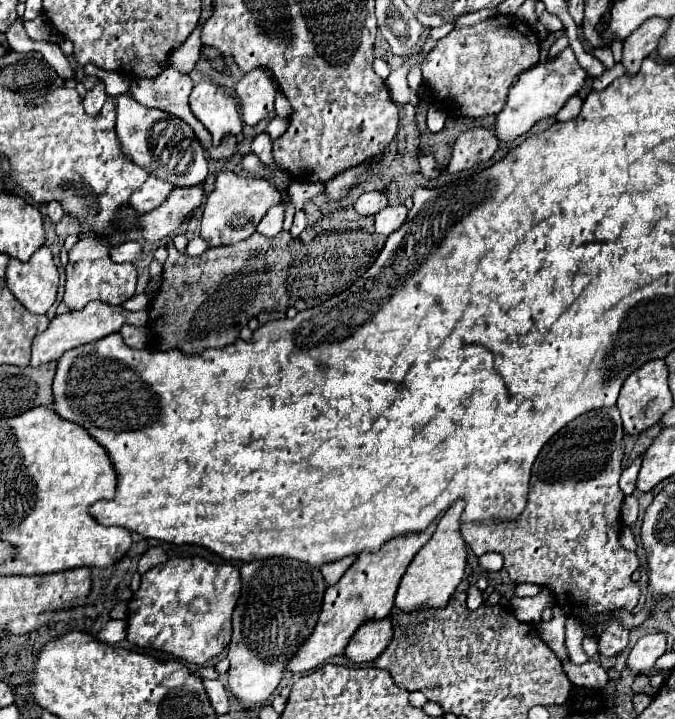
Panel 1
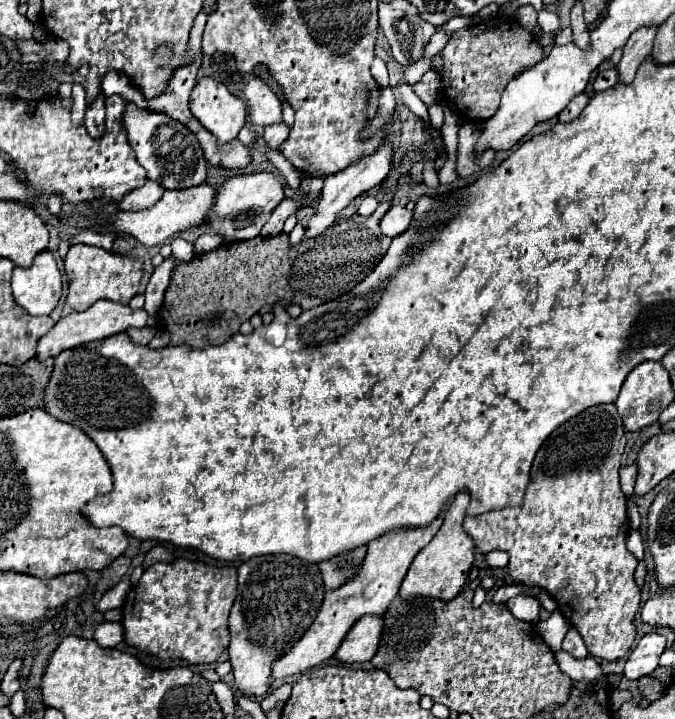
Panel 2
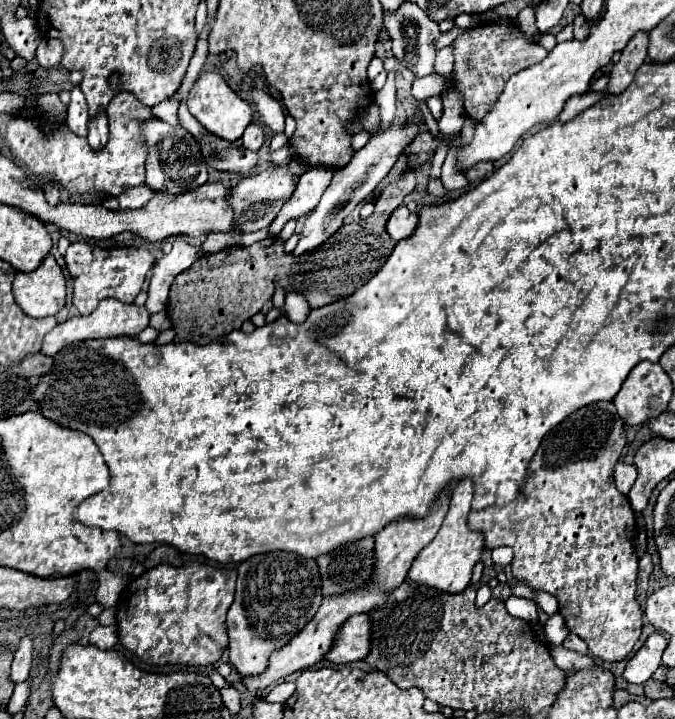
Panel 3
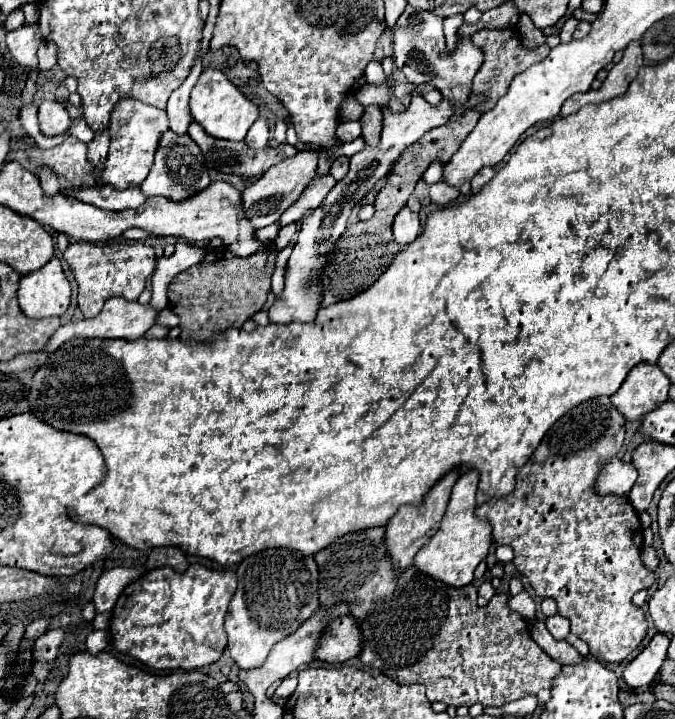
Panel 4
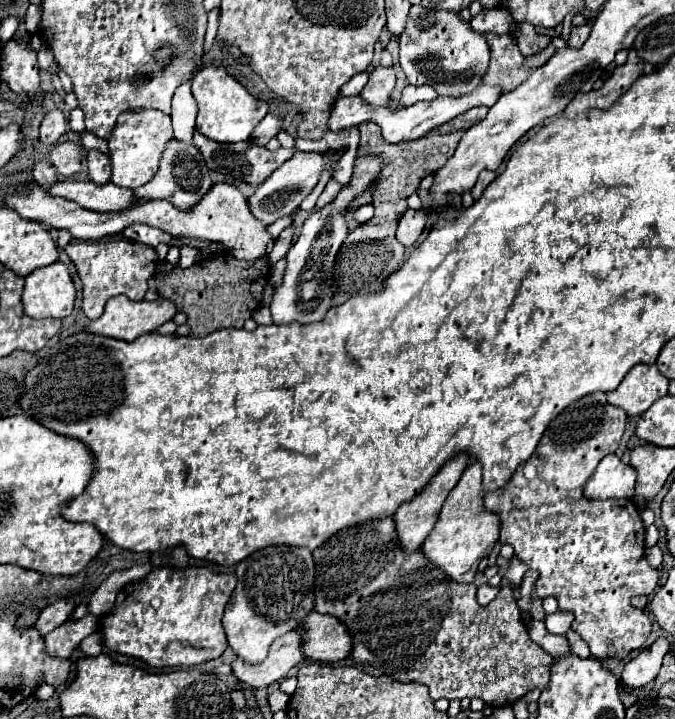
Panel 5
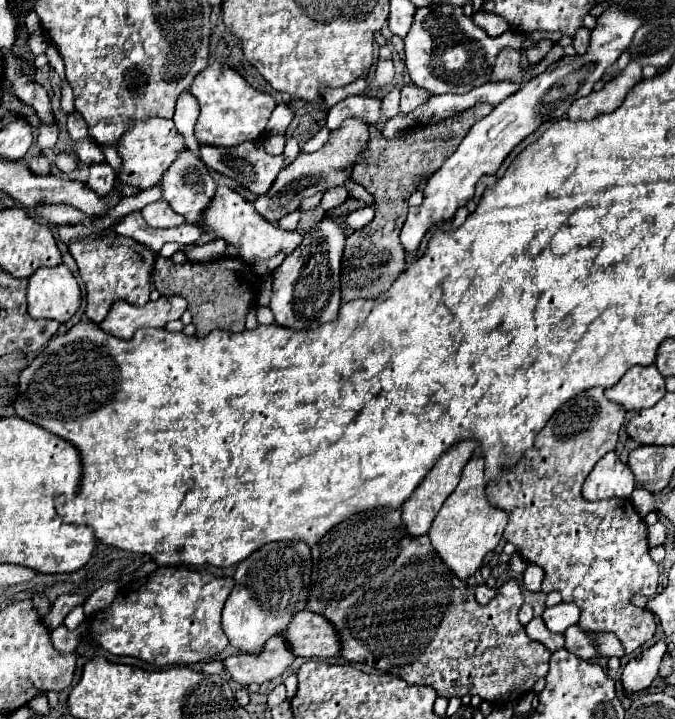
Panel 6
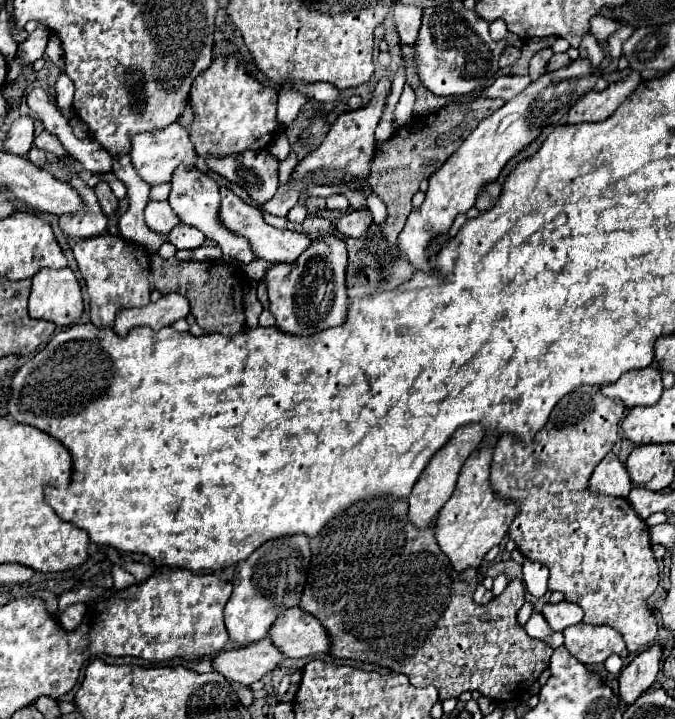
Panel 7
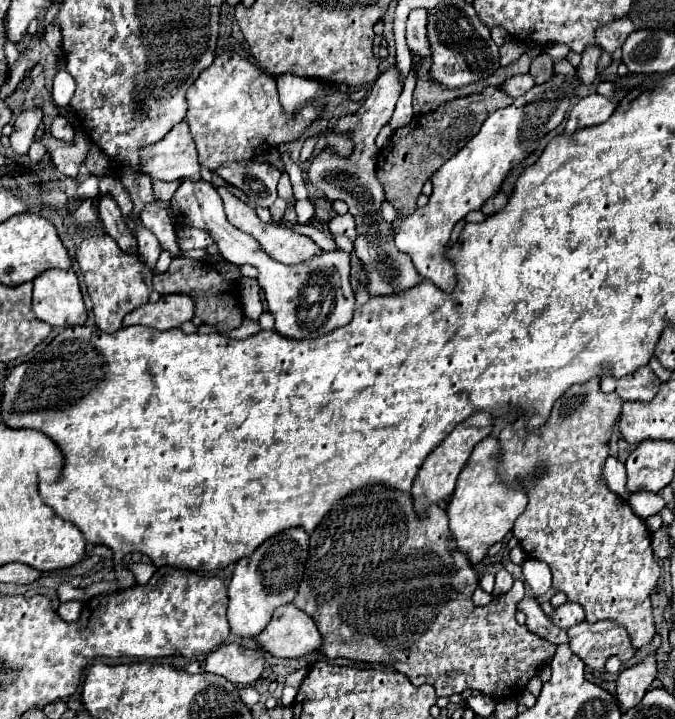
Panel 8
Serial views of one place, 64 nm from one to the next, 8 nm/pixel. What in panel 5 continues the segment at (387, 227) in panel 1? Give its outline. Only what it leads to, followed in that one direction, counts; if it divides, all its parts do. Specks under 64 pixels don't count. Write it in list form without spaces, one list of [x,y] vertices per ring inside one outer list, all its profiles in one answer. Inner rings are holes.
[[[408,209],[402,218],[398,220],[398,230],[396,230],[396,238],[402,246],[412,248],[414,242],[418,240],[420,232],[424,230],[424,220],[426,220],[426,210]]]

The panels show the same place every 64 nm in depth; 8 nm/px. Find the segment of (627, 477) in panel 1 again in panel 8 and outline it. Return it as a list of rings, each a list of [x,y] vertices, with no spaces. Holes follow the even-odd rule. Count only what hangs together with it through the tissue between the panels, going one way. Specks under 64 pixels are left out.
[[[608,456],[604,468],[602,468],[602,482],[614,490],[620,498],[628,498],[626,490],[626,468],[622,462],[618,462],[614,456]]]

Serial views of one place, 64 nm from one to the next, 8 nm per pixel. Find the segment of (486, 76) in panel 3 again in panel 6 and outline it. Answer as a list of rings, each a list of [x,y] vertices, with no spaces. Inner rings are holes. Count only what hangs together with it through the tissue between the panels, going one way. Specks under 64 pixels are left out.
[[[554,44],[552,50],[546,54],[546,58],[542,58],[536,66],[528,66],[526,70],[522,70],[520,66],[520,52],[514,50],[514,48],[502,48],[502,52],[498,54],[496,58],[496,64],[494,64],[494,72],[490,76],[492,82],[498,82],[498,80],[510,80],[514,84],[524,84],[528,82],[532,76],[544,72],[550,64],[554,64],[556,60],[560,60],[564,56],[564,50],[560,44]]]

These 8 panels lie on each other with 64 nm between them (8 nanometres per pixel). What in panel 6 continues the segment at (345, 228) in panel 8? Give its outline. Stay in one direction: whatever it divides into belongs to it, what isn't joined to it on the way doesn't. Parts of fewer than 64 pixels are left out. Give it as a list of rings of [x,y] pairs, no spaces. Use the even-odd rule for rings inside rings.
[[[364,206],[364,208],[354,210],[354,212],[348,214],[345,225],[354,231],[360,230],[360,228],[364,228],[372,218],[374,218],[374,208],[372,208],[372,206]]]

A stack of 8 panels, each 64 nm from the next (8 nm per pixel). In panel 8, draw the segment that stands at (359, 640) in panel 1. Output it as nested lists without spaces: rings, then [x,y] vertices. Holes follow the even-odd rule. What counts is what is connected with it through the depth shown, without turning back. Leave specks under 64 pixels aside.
[[[294,604],[278,608],[270,624],[254,640],[276,658],[300,658],[322,646],[314,620]]]

